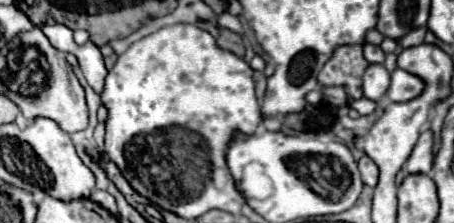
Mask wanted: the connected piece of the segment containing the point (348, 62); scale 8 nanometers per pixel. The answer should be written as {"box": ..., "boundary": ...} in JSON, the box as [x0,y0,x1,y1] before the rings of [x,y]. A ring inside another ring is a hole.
{"box":[317,45,369,99],"boundary":[[[363,45],[335,47],[317,77],[319,87],[343,87],[353,99],[361,99],[361,77],[367,67],[369,61],[363,57]]]}

